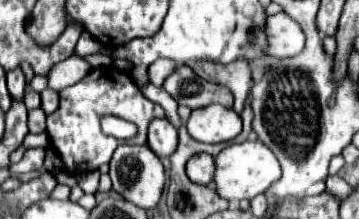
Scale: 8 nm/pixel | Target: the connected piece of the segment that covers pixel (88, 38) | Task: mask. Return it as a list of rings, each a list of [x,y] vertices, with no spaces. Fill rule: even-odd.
[[[85,30],[83,34],[81,34],[81,38],[79,38],[79,42],[77,42],[77,54],[79,56],[87,56],[87,54],[97,54],[97,50],[99,50],[99,42]]]

